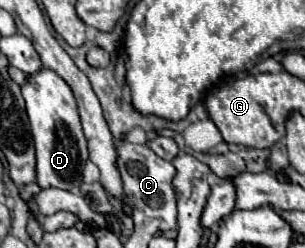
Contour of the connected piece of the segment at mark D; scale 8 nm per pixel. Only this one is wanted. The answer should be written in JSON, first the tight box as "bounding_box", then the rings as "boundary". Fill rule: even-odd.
{"bounding_box":[20,67,88,191],"boundary":[[[46,67],[34,75],[28,75],[28,81],[20,89],[26,101],[30,133],[36,145],[36,183],[42,189],[58,187],[66,191],[78,191],[82,183],[82,167],[88,161],[88,149],[72,89],[68,89],[62,77]]]}

